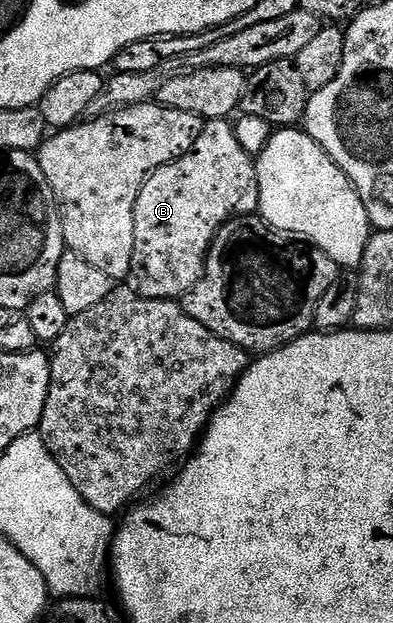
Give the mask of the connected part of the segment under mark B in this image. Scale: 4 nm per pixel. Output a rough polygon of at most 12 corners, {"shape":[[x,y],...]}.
{"shape":[[233,121],[159,167],[135,203],[132,284],[184,298],[209,244],[259,209]]}

